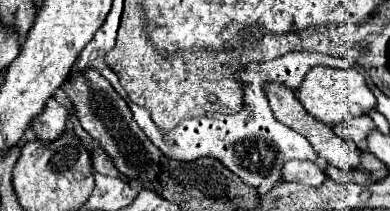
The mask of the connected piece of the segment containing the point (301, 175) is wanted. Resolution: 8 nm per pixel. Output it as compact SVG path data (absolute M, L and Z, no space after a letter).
M288 160L282 166L282 182L302 182L308 186L320 186L326 180L326 174L314 162Z

